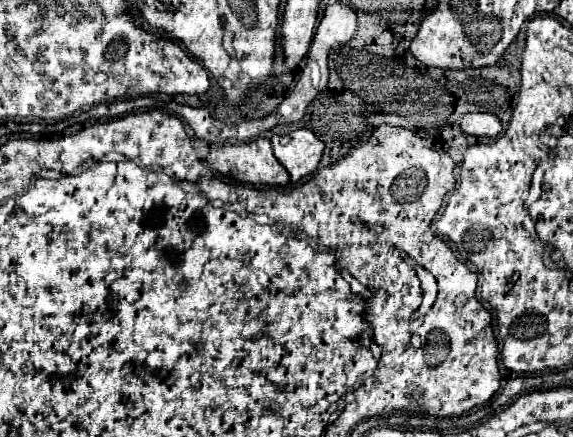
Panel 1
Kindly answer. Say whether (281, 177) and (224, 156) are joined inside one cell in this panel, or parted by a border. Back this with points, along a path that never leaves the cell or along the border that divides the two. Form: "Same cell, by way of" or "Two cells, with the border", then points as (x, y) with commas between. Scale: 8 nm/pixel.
Same cell, by way of (278, 180), (258, 162)

